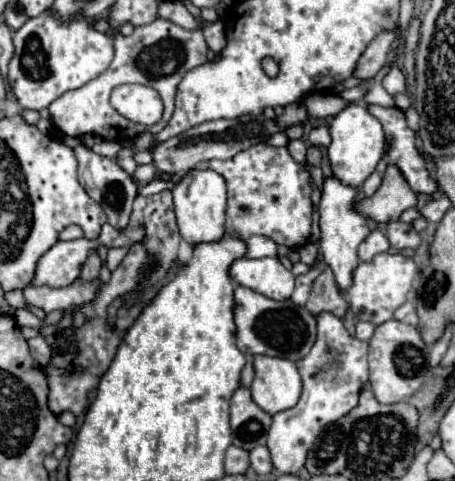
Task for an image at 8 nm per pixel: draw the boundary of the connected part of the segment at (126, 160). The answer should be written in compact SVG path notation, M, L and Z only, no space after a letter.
M121 149L121 151L113 157L113 161L115 161L125 173L129 173L129 175L131 175L133 169L137 167L137 163L133 161L133 153L131 153L129 149Z

